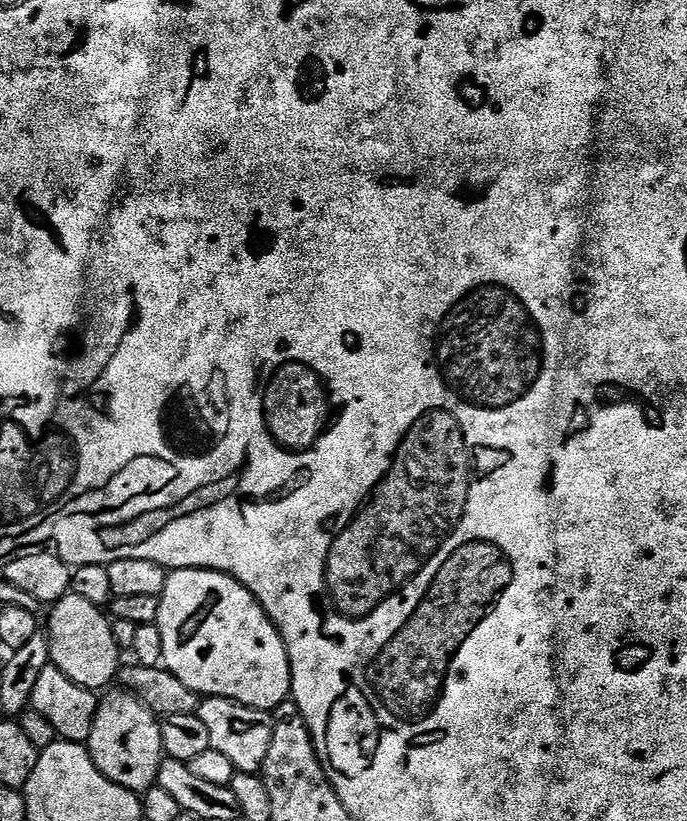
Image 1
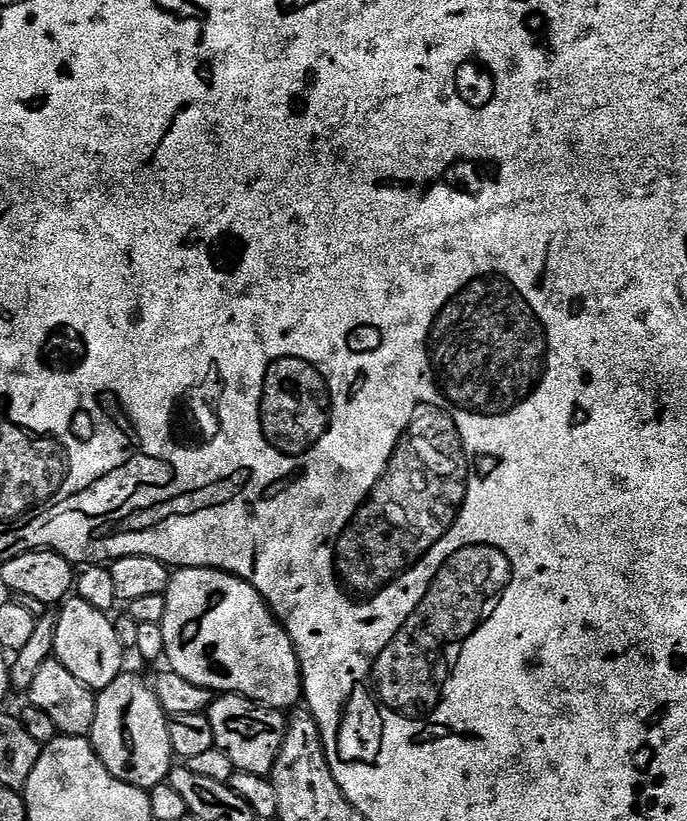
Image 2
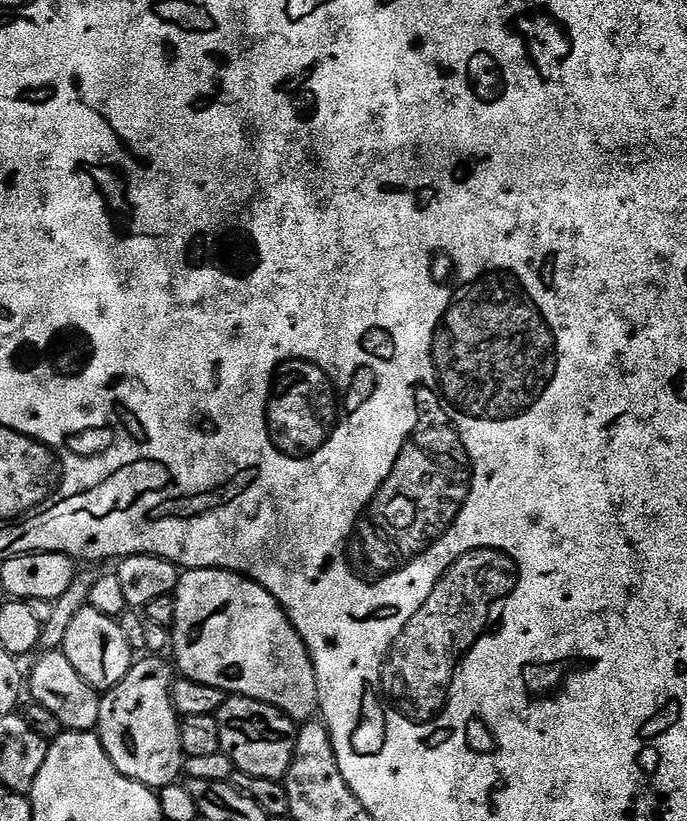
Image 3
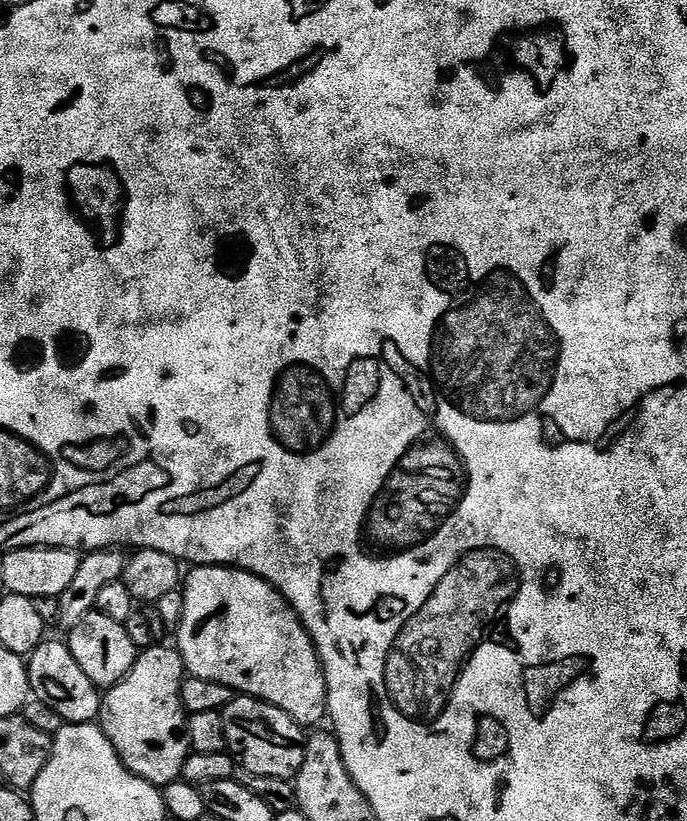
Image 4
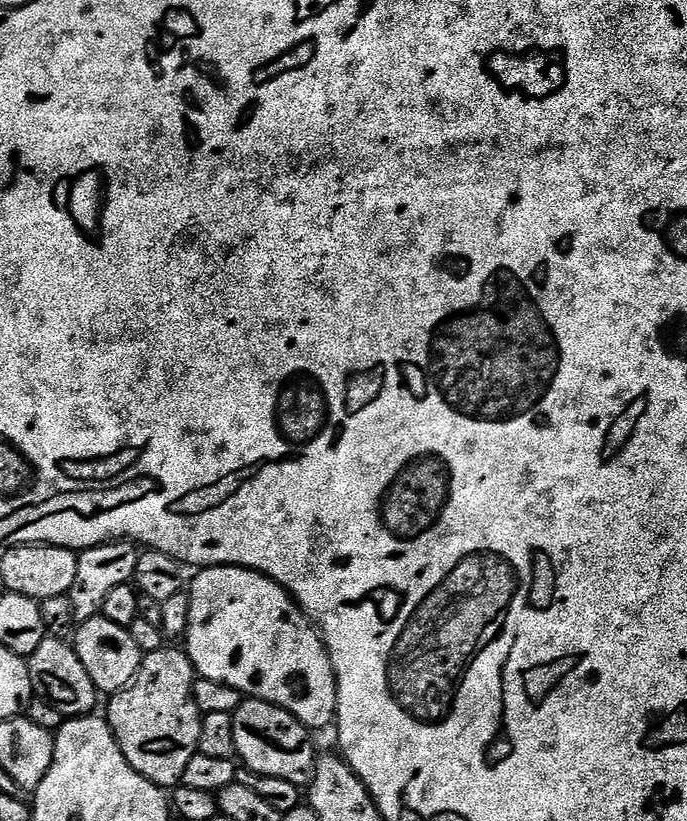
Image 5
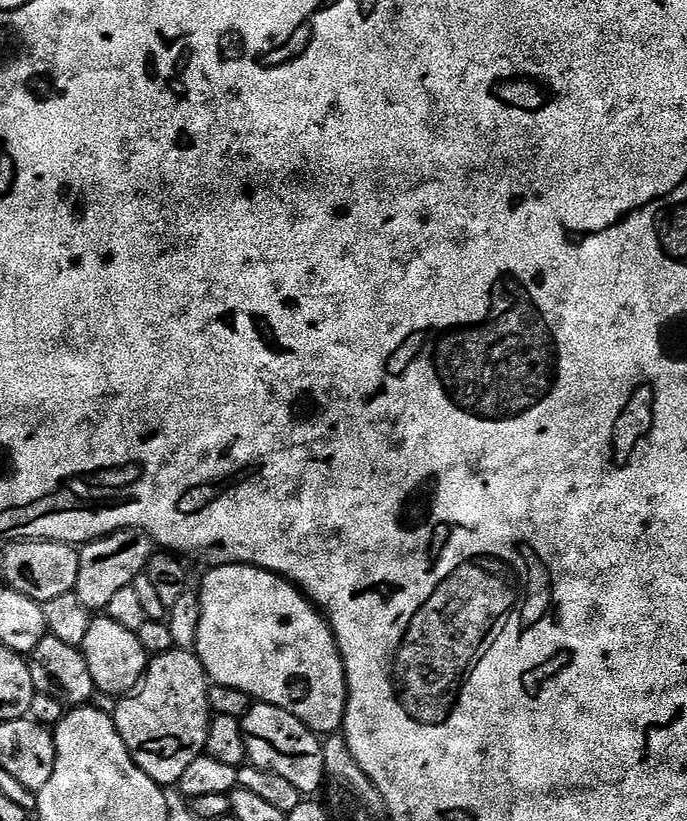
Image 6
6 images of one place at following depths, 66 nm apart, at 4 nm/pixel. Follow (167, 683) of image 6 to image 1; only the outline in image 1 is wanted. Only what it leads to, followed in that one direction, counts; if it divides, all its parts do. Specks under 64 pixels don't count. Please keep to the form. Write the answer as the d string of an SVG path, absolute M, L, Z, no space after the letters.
M127 690L119 691L109 691L109 696L97 703L94 730L90 730L86 747L94 766L106 779L143 794L157 783L159 766L165 759L160 720L137 696Z

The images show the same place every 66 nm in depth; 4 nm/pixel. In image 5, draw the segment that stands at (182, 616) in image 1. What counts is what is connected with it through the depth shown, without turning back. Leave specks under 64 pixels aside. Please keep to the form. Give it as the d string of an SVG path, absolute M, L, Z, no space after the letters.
M204 566L192 580L188 592L190 622L186 651L201 680L222 682L245 697L265 700L285 708L309 730L324 728L336 719L336 675L324 639L278 582L263 572L235 566Z

